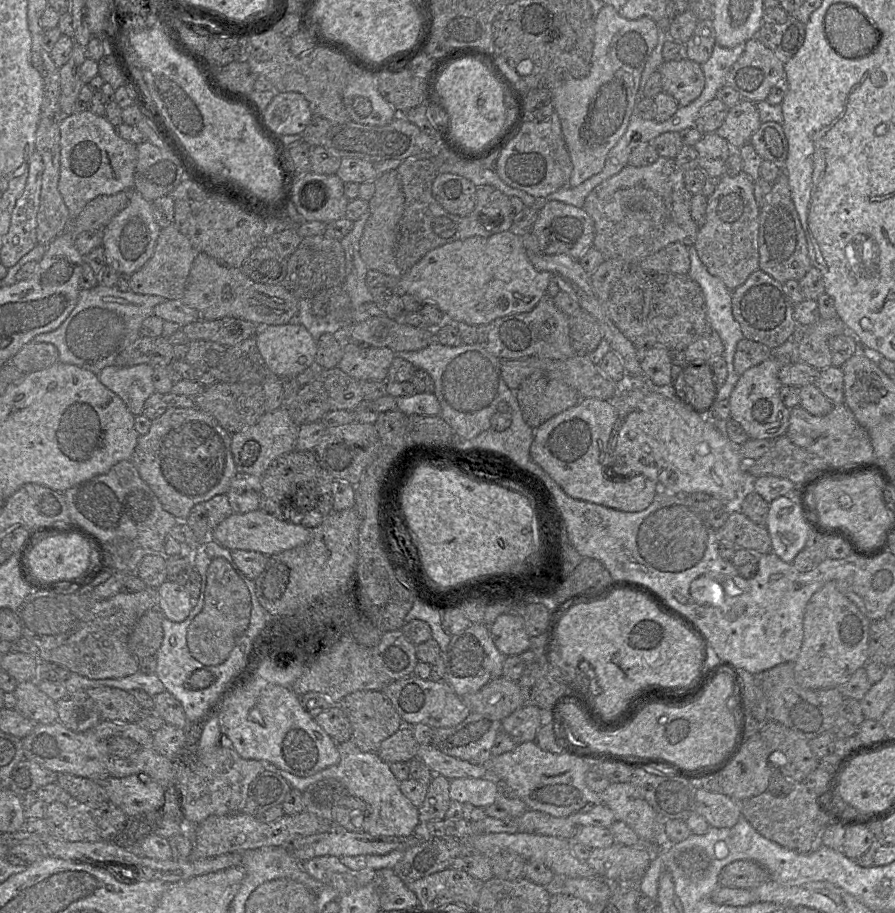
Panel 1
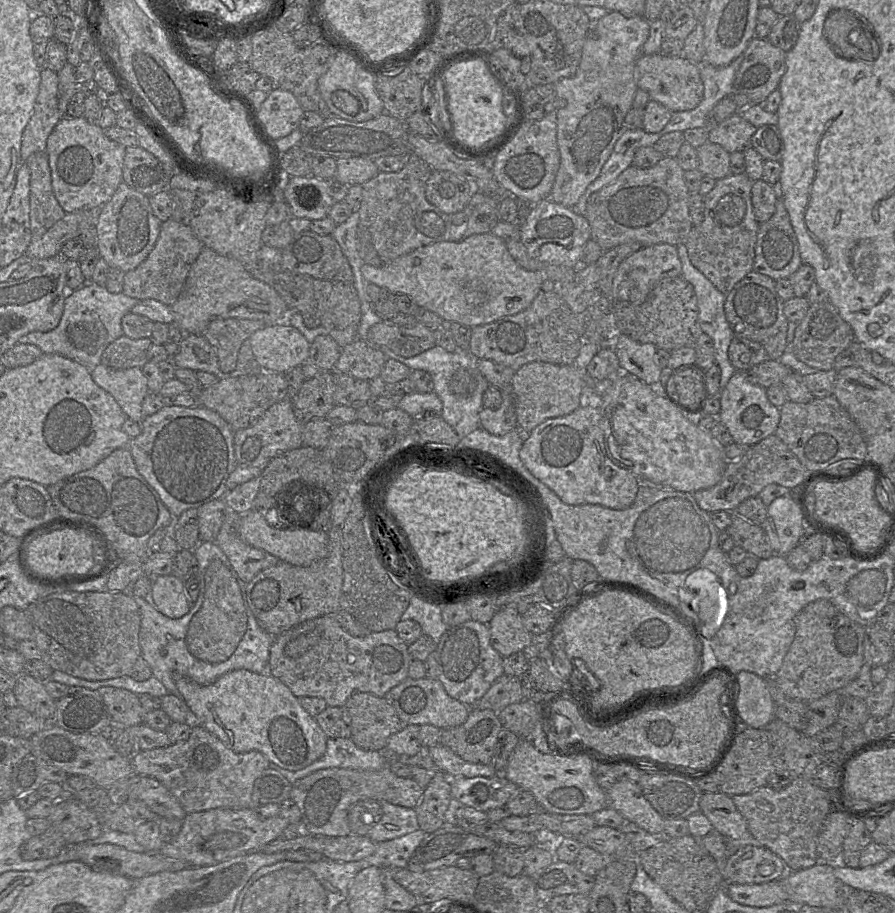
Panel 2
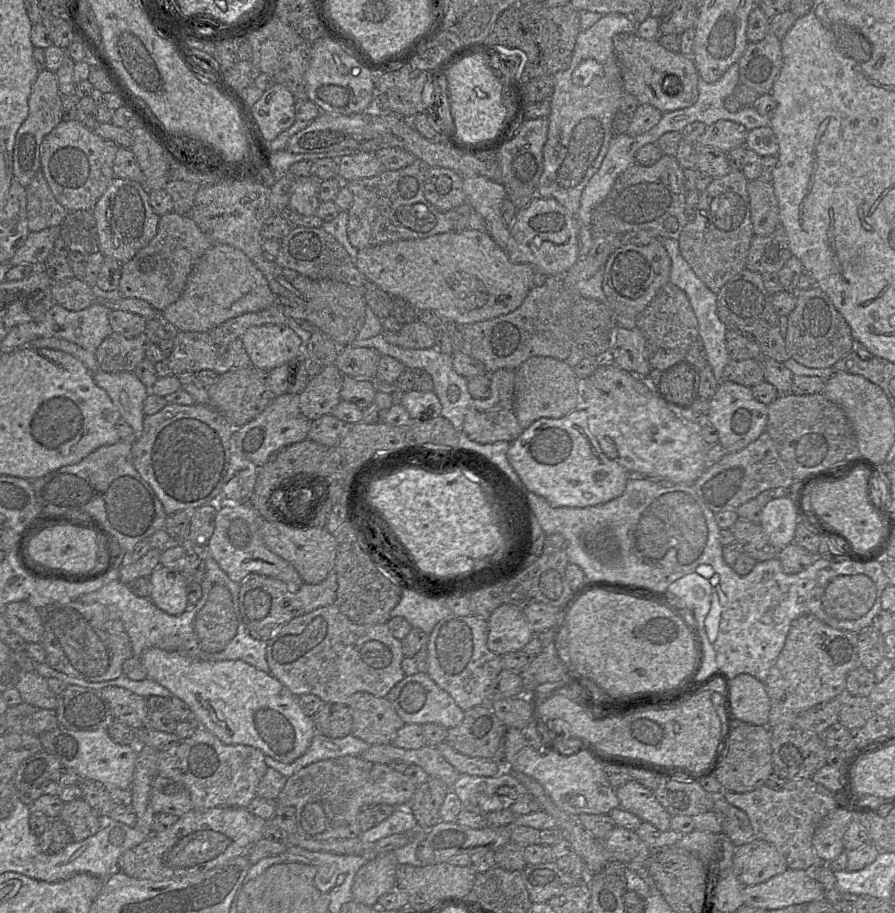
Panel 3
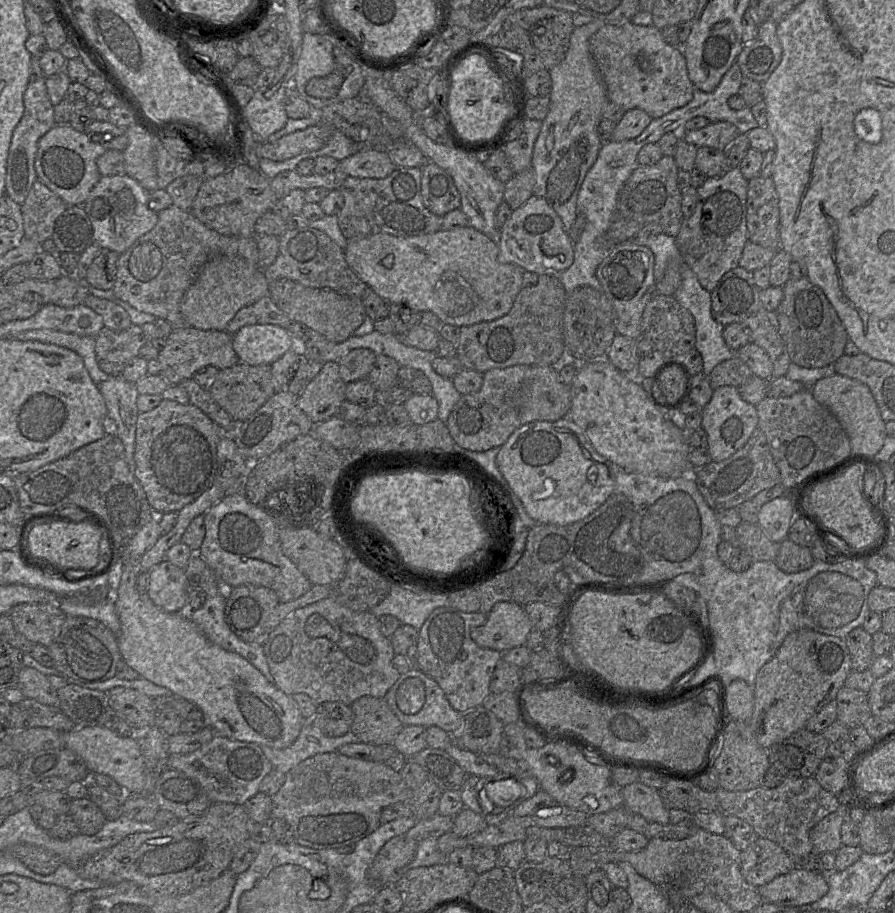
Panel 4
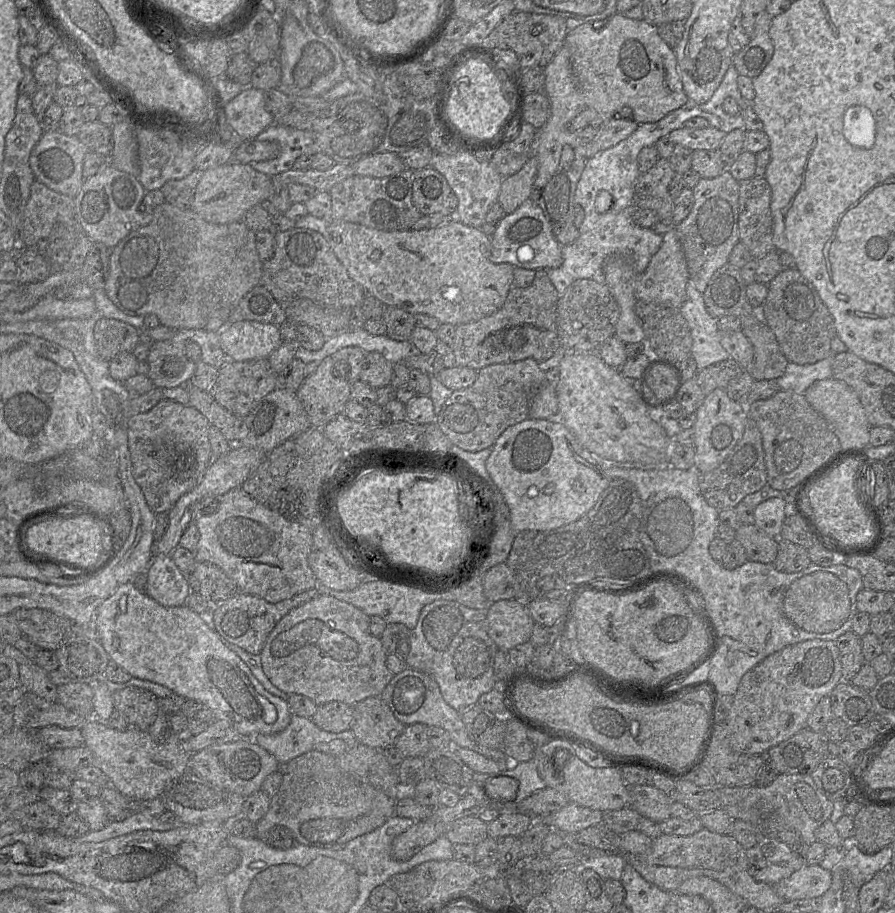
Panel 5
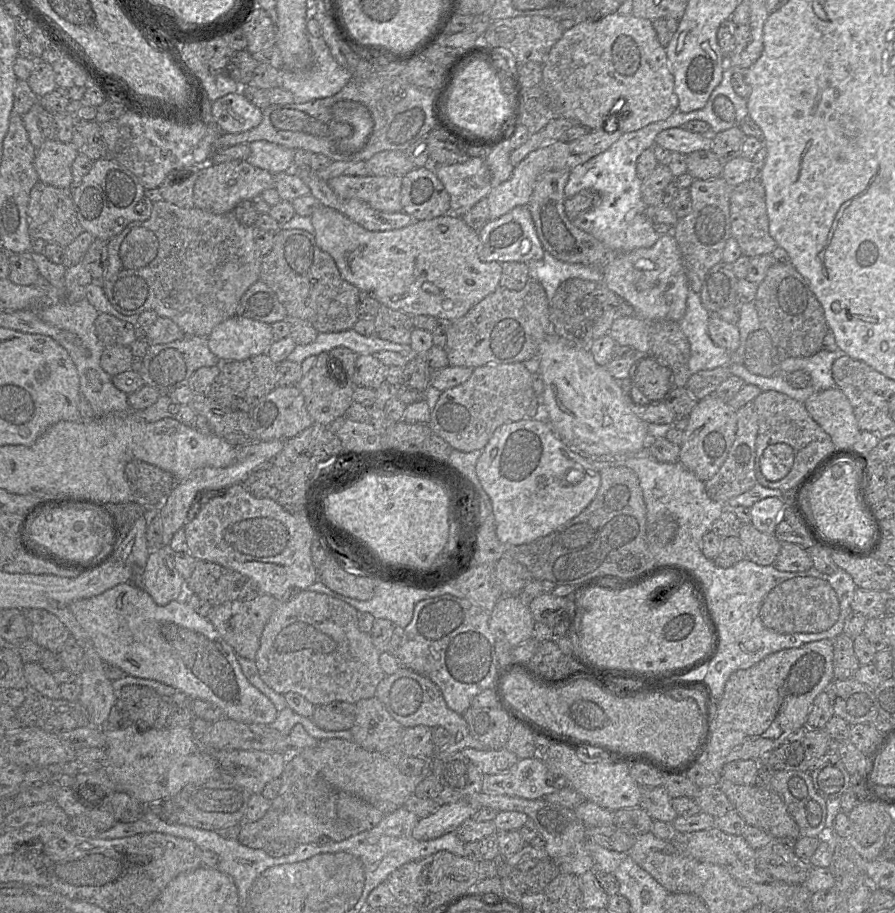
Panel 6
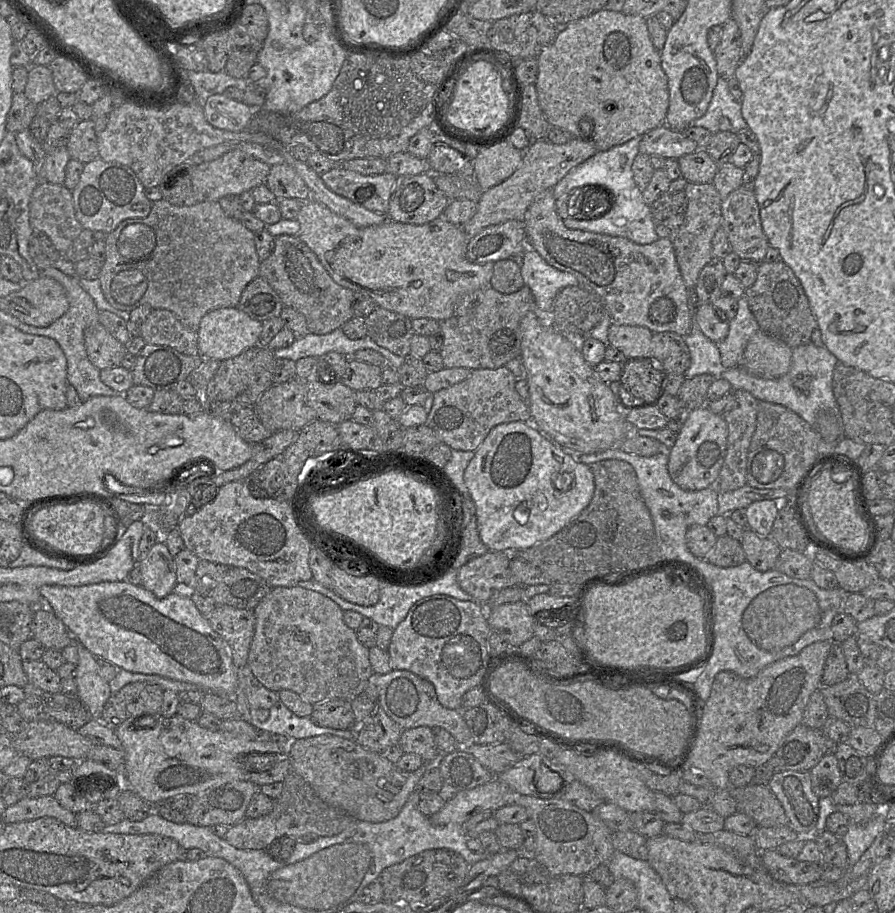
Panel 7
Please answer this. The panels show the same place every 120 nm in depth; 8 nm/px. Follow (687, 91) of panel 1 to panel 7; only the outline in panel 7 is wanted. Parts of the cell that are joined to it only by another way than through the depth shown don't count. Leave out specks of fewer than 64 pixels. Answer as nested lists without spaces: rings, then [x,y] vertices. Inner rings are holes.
[[[601,9],[586,17],[570,22],[566,29],[559,32],[554,41],[538,54],[538,76],[534,85],[537,90],[540,108],[550,127],[557,127],[566,130],[573,138],[592,140],[597,151],[607,151],[612,147],[621,145],[637,136],[643,136],[646,132],[665,124],[669,105],[668,82],[666,74],[661,67],[660,51],[657,50],[652,43],[646,19],[647,18],[639,15],[627,15],[622,11],[617,12],[608,9]],[[583,116],[591,116],[594,119],[595,128],[593,133],[584,134],[577,129],[577,122]]]

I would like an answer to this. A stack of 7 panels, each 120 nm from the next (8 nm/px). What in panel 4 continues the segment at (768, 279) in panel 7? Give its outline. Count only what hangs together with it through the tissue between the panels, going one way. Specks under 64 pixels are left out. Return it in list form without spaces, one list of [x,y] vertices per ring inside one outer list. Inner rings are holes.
[[[807,277],[790,278],[782,287],[783,298],[775,311],[777,330],[792,363],[805,368],[821,368],[841,357],[848,334],[836,310],[823,291]]]

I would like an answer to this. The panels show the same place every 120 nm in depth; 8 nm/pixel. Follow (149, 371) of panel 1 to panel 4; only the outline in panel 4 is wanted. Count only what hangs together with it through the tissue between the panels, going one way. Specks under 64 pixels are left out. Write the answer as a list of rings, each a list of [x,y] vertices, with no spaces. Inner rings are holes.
[[[121,375],[111,376],[99,383],[98,388],[105,400],[107,415],[116,422],[117,436],[124,445],[126,462],[134,473],[136,423],[139,414],[137,398],[140,394],[135,383],[125,380]]]

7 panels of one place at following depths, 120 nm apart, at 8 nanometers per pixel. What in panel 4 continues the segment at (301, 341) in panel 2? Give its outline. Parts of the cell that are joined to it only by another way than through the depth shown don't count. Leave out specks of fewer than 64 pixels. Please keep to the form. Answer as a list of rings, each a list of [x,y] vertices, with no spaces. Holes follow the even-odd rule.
[[[246,325],[233,335],[233,348],[240,363],[272,365],[291,350],[292,337],[278,325]]]

